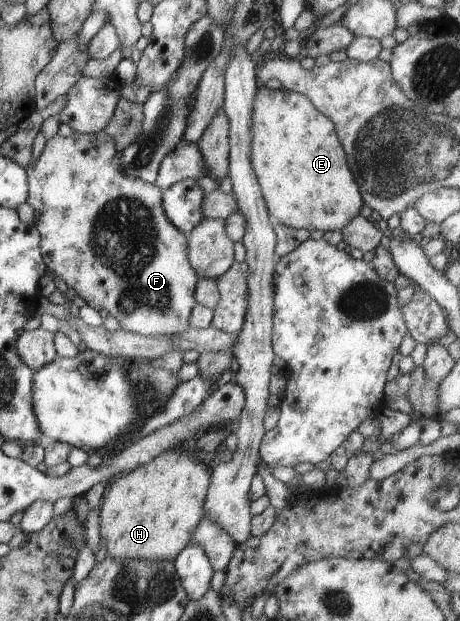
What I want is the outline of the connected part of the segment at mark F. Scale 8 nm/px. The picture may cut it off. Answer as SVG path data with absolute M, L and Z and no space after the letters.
M75 131L67 137L55 134L47 139L45 148L38 159L32 161L25 169L28 181L28 194L26 202L33 207L34 226L41 236L39 249L43 254L46 271L53 277L63 279L76 295L80 295L86 305L93 309L107 309L108 315L115 317L121 325L120 329L127 330L144 336L165 334L172 336L190 327L189 318L193 307L197 304L194 291L200 277L191 267L187 257L188 243L187 235L179 231L168 219L163 211L163 190L155 184L145 183L143 180L129 177L121 170L121 151L114 139L105 131L98 134L80 134Z

